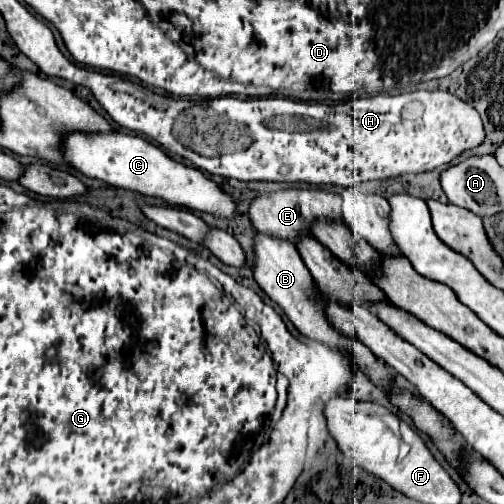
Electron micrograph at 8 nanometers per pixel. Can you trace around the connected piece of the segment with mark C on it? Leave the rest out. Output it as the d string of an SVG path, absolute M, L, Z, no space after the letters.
M112 132L112 134L70 134L64 140L66 160L90 178L98 178L110 186L138 192L142 196L160 198L168 206L188 208L192 212L206 212L214 218L232 220L236 216L236 200L226 194L216 182L206 178L198 168L176 162L164 154L158 146L146 142L140 136Z

